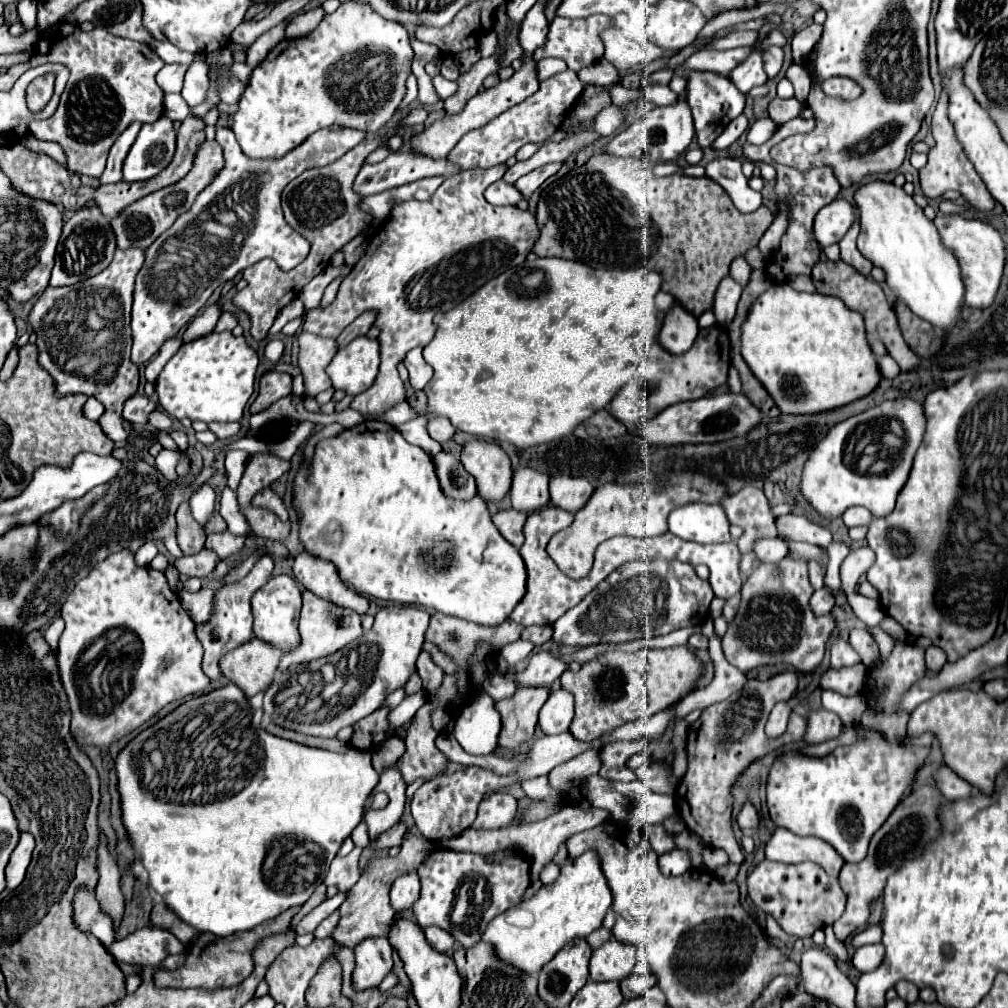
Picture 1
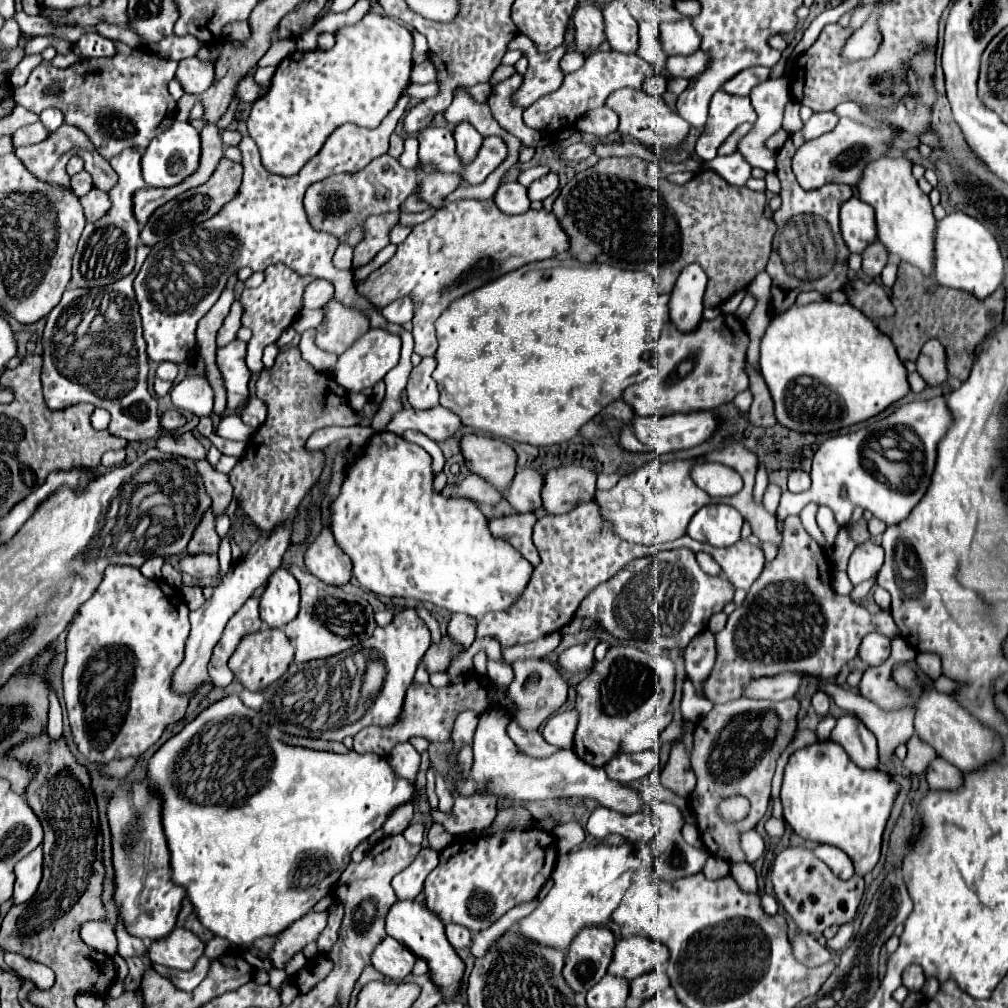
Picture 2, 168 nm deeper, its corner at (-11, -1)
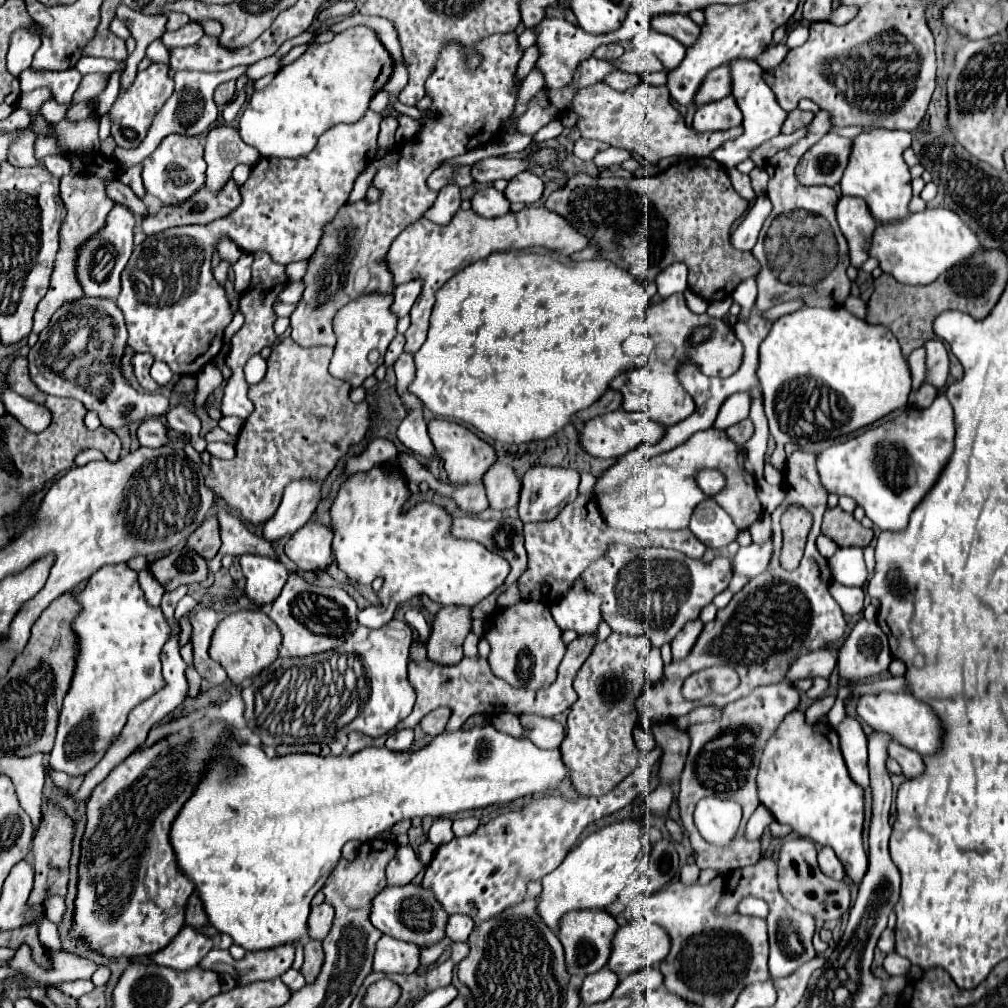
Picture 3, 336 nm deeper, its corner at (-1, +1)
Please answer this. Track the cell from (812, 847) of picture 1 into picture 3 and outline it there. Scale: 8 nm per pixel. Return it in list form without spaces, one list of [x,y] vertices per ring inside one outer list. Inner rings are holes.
[[[824,846],[818,850],[818,864],[820,864],[820,870],[834,878],[834,880],[844,880],[846,878],[846,872],[844,872],[844,866],[840,864],[840,860],[836,858],[834,850],[830,846]]]

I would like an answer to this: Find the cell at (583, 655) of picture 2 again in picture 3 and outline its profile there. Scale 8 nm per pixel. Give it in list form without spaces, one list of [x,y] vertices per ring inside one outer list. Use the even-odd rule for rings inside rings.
[[[576,580],[568,588],[566,596],[552,606],[556,624],[562,630],[576,630],[580,636],[594,634],[602,622],[600,598],[584,588],[582,580]]]

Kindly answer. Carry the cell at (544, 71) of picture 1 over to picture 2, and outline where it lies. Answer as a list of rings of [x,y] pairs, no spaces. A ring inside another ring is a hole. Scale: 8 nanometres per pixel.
[[[570,50],[570,52],[568,52],[564,58],[562,58],[562,62],[560,62],[560,68],[564,70],[564,74],[570,74],[570,72],[578,70],[578,68],[584,64],[584,60],[586,60],[586,56],[584,56],[582,52]]]

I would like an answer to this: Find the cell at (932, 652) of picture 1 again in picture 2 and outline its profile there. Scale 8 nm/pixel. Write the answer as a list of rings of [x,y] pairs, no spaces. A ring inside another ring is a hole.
[[[918,654],[918,656],[916,656],[916,664],[918,664],[918,668],[920,668],[928,678],[932,678],[932,680],[942,674],[940,656],[936,656],[936,654]]]

